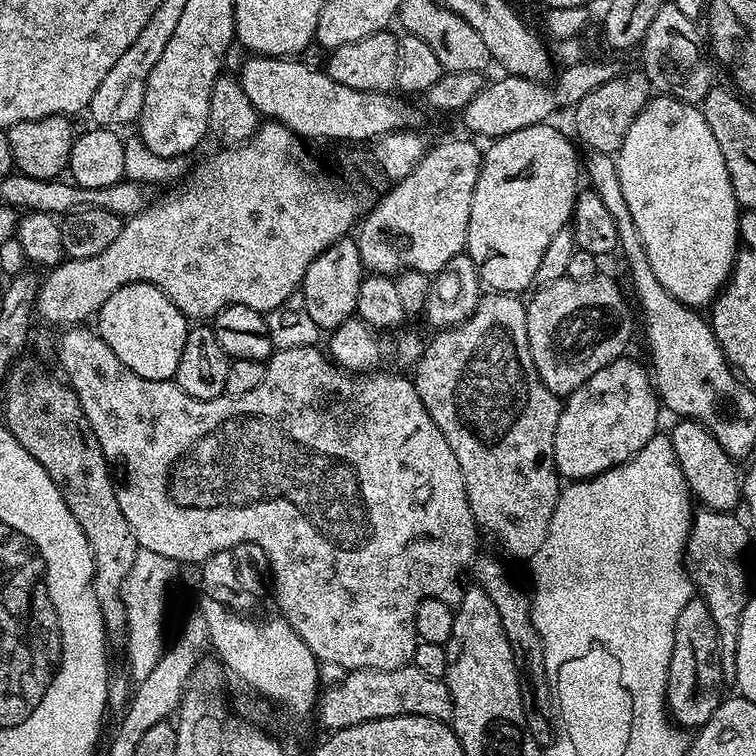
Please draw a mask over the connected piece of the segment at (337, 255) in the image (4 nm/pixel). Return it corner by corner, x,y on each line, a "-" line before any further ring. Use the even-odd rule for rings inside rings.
352,238
336,240
329,248
322,250
322,254
314,258
314,262
310,262
298,292
304,297
306,311
310,313
310,318
314,318
318,327
331,330
356,316
358,290
365,275
366,269
360,260
360,251

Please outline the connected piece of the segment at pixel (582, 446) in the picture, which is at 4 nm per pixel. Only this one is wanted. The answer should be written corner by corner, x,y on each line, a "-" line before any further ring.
621,358
610,362
610,366
602,366
594,378
586,378
586,382
582,382
582,386
578,386
578,390
571,392
563,401
558,430
554,434
554,462
556,471
565,481
588,480
614,466
625,464
640,453
652,436
657,435
656,423
660,420
662,404
653,377
645,365
643,368
638,361
628,359

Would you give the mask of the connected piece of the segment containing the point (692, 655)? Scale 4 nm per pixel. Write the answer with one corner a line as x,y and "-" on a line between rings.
694,598
682,606
678,622
674,622
674,650
670,654
668,685
664,695
669,717
685,730
700,729
710,714
718,710
725,695
724,687
726,681
720,661
718,626
714,626
714,618
706,601

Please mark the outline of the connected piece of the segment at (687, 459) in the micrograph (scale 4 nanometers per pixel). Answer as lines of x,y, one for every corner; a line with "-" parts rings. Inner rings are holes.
680,418
675,422
677,424
670,429
674,458
678,458
680,469
688,483
689,493
703,507
715,512
735,513
736,507
740,508
742,504
742,472
737,461
733,460
730,454
726,454
726,450
718,446
718,438
714,438
714,434
710,434
710,430
706,430
696,420

